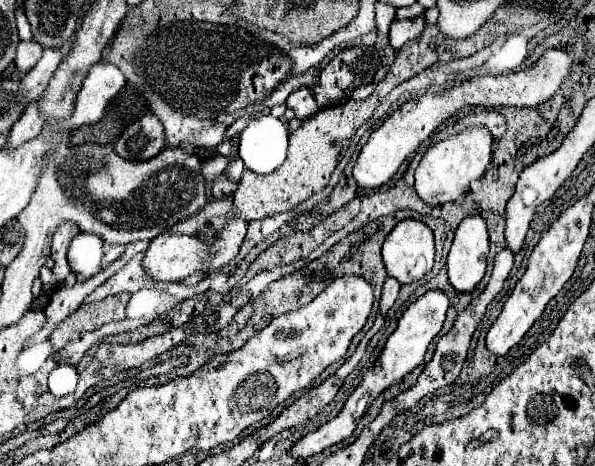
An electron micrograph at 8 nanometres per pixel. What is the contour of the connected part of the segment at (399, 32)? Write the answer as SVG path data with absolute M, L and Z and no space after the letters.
M425 17L405 19L405 21L393 21L389 29L389 43L395 51L399 51L407 41L417 39L425 29Z

